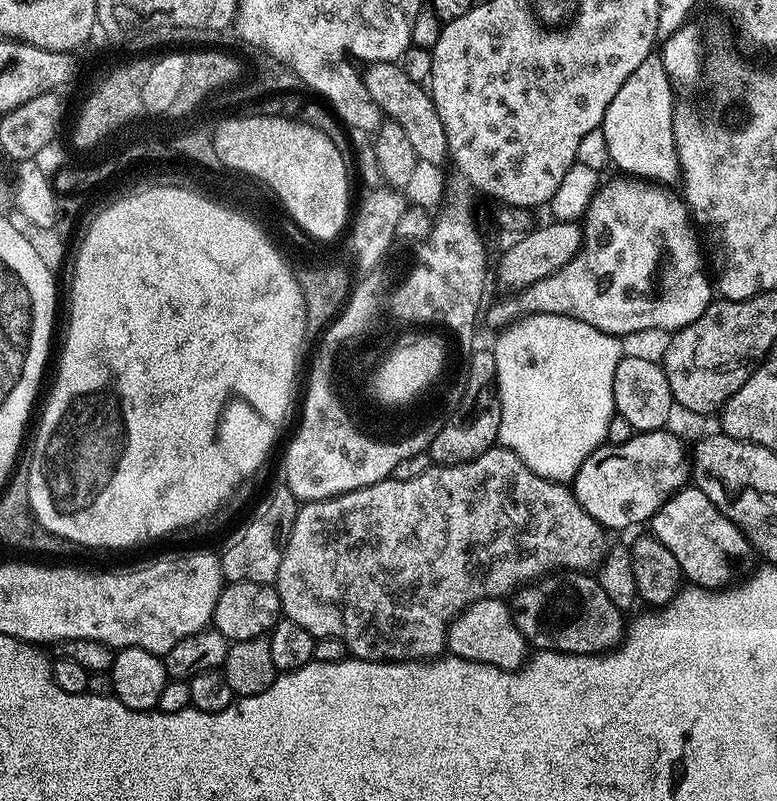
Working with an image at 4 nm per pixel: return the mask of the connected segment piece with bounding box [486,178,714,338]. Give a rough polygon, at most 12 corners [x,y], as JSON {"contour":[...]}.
{"contour":[[607,181],[562,270],[490,327],[578,318],[671,334],[714,299],[687,203]]}

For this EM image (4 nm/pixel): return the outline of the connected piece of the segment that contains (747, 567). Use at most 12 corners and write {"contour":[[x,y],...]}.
{"contour":[[698,487],[650,532],[697,588],[753,571],[751,540]]}

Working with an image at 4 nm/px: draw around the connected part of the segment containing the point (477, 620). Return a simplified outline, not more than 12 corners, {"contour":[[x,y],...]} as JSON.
{"contour":[[485,598],[448,627],[447,651],[507,672],[530,645],[513,609]]}

